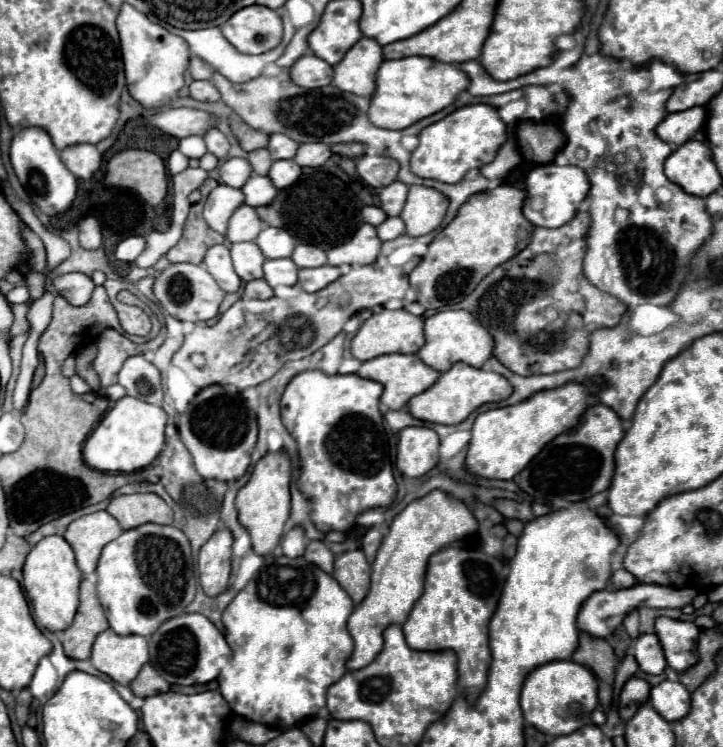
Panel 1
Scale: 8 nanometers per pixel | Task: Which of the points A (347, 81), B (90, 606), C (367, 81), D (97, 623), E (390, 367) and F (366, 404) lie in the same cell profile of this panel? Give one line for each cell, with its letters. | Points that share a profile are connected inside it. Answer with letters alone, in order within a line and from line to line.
A C
B D
E
F

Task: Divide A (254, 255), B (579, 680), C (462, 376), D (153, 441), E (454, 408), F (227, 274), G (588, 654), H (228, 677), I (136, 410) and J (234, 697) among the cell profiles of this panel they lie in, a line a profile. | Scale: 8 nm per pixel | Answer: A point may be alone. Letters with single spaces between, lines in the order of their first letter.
A
B
C E
D I
F
G
H J

